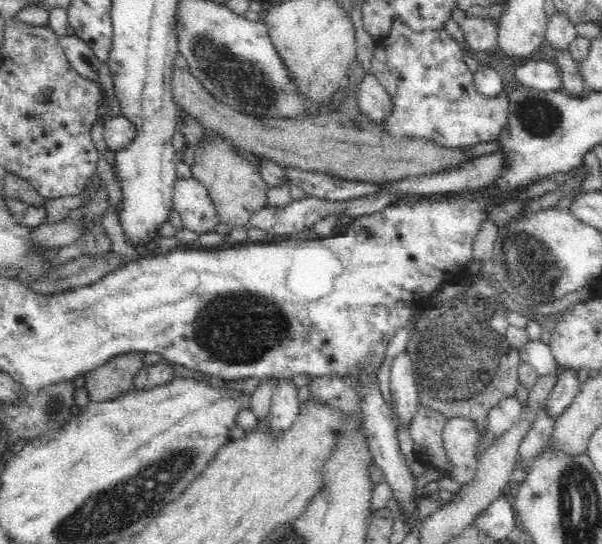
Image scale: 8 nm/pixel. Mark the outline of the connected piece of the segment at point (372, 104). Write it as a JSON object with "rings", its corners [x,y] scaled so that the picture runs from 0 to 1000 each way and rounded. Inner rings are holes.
{"rings":[[[613,132],[593,156],[591,178],[598,204],[625,226],[635,226],[651,208],[651,180]]]}

